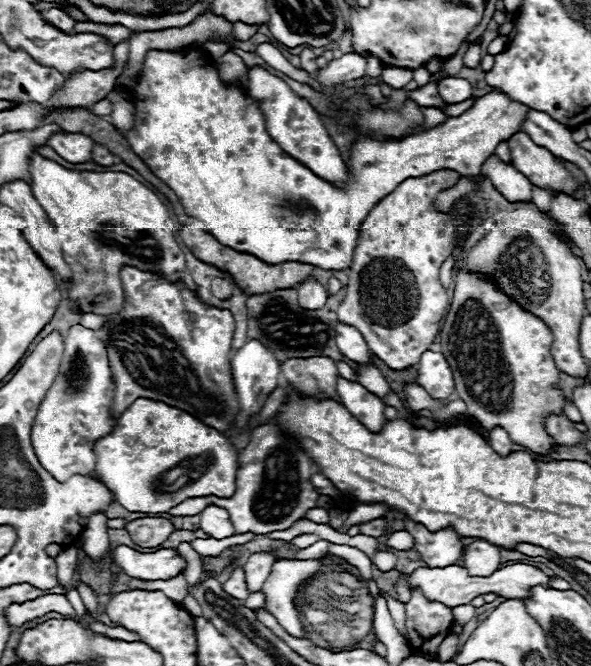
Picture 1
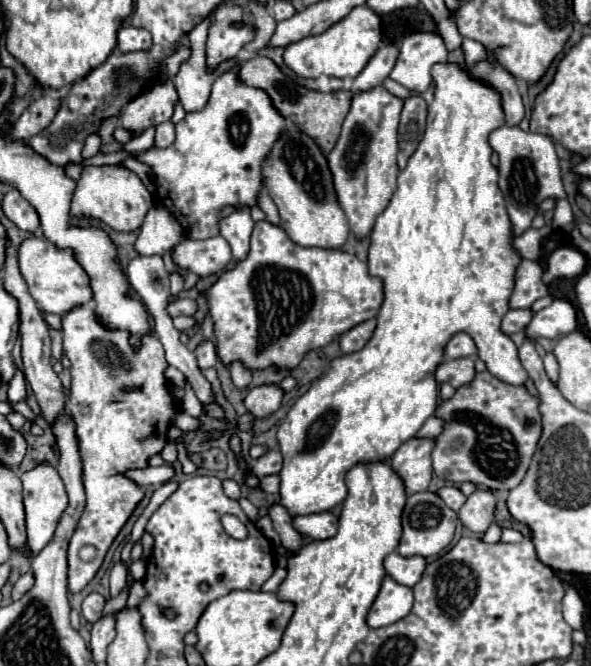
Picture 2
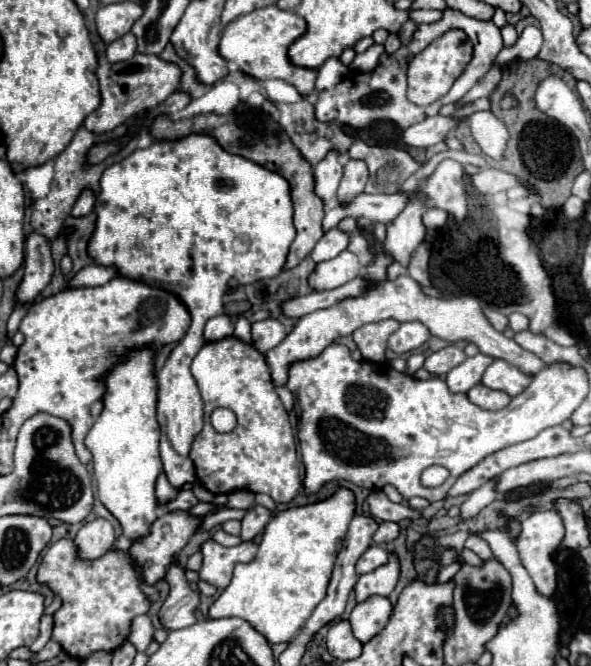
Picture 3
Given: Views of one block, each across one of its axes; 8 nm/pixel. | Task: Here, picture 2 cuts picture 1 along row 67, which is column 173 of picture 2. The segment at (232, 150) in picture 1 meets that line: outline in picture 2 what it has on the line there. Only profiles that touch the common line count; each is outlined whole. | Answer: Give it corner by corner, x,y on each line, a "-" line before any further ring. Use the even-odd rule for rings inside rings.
240,64
232,66
230,70
222,72
214,84
212,94
204,110
190,112
182,122
176,124
176,140
170,148
158,150
150,148
146,152
140,152
136,158
144,164
148,164
158,180
156,190
156,202
168,208
176,220
186,230
188,238
210,238
218,234
218,212
222,206
232,204
244,204
244,206
256,206
256,196
262,188
262,174
260,164
266,158
266,152
270,152
270,144
278,138
278,132
286,128
284,116
276,110
272,98
262,90
254,86
246,86
240,78

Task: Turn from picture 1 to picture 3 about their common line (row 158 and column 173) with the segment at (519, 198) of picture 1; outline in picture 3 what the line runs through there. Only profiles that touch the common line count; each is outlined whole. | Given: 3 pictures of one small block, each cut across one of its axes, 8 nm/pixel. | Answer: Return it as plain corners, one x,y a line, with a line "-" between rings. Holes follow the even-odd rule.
164,474
158,476
158,482
156,482
156,498
158,498
158,504
168,504
170,500
174,500
178,494
178,490
166,480

